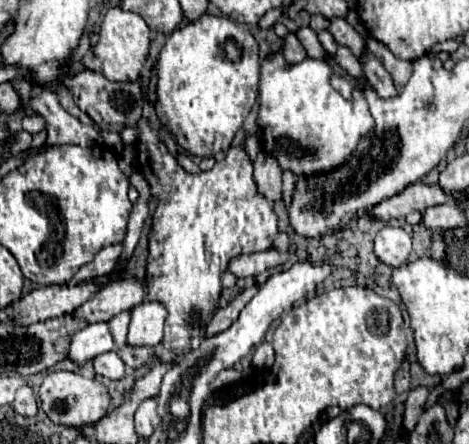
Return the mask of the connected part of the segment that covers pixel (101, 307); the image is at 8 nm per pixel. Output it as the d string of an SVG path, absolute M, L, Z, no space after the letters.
M120 278L104 286L100 292L96 292L88 302L76 308L72 316L88 324L108 322L122 310L132 310L136 304L144 300L144 296L146 296L144 282L138 282L136 278Z

